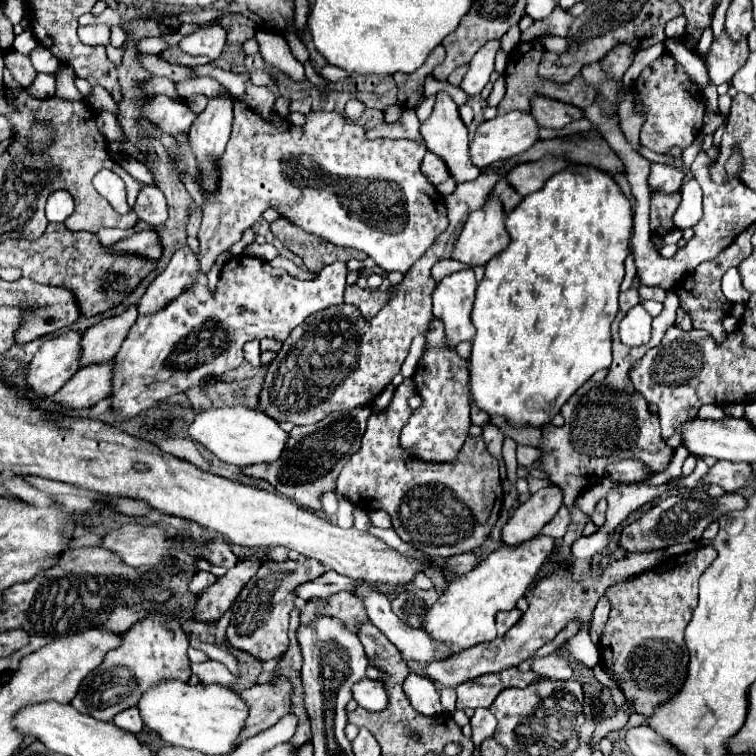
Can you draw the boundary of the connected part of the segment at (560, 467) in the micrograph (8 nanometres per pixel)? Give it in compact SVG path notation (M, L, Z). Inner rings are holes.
M629 288L627 292L621 292L621 296L619 296L619 312L611 324L613 364L609 366L607 378L601 382L591 382L591 380L585 382L583 388L565 402L565 406L561 408L561 416L565 418L565 424L561 428L555 428L555 426L541 428L541 432L543 432L541 444L539 444L541 456L537 460L539 470L543 470L553 484L559 484L559 488L563 488L565 504L571 508L571 516L573 516L573 522L571 522L565 538L561 540L561 546L557 552L559 560L569 556L569 548L571 548L573 540L583 536L583 526L589 520L587 514L583 514L581 510L575 508L575 498L581 494L581 490L587 484L595 484L603 476L605 464L637 456L653 472L661 472L669 466L669 462L673 458L673 448L669 448L661 438L659 418L653 420L653 416L649 416L647 400L633 388L627 372L649 348L657 347L667 328L674 325L679 308L679 298L675 291L667 290L663 310L652 321L650 341L639 348L629 348L629 346L621 344L621 340L617 336L617 328L625 316L625 312L629 308L633 308L637 302L639 302L639 296L637 296L635 288Z

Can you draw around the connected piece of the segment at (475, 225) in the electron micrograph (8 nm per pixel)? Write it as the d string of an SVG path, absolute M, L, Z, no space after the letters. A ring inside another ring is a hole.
M487 200L485 208L469 214L459 238L453 244L451 258L469 266L485 266L491 258L509 246L505 232L505 212L495 200Z

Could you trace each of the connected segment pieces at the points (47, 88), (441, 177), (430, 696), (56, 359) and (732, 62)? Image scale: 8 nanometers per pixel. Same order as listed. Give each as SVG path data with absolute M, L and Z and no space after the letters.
M37 74L35 82L27 88L27 91L37 99L53 98L55 96L55 78L51 74Z
M427 152L423 162L421 162L421 172L425 174L425 178L437 186L441 182L445 182L449 178L449 170L445 168L445 162L437 160L437 156L433 156L433 152Z
M409 674L403 682L403 692L411 700L413 708L425 716L436 716L441 714L441 702L439 702L439 692L435 684L417 674Z
M81 332L47 340L29 362L27 386L39 396L53 396L77 372L77 356L81 356Z
M723 30L721 36L713 40L713 44L705 56L711 82L715 86L729 82L733 78L733 74L745 64L747 56L749 56L747 38L741 38L735 42Z

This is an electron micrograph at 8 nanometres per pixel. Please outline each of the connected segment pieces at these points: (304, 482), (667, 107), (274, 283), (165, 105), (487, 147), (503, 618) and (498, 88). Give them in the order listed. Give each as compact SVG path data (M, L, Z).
M359 406L345 412L333 412L317 424L295 426L289 432L283 454L275 462L251 464L241 470L245 476L267 480L279 494L295 500L305 508L321 510L319 496L323 492L335 490L335 480L341 468L349 462L349 456L353 456L353 452L357 452L357 448L361 446L361 436L365 432L365 422L369 414L371 414L369 406Z
M663 54L651 66L647 66L635 80L633 90L639 94L647 110L647 120L641 128L641 146L657 154L667 154L673 146L685 150L695 140L695 130L699 132L705 112L701 102L703 98L697 84L691 82L683 66L677 64L671 54Z
M233 256L223 266L221 282L217 284L217 294L211 296L207 286L195 284L191 290L183 292L175 298L165 310L139 316L133 328L129 330L125 342L113 358L113 378L111 378L111 412L123 420L137 416L143 410L157 406L163 398L173 396L177 392L185 392L193 386L199 386L201 378L207 374L225 374L243 364L243 344L247 340L273 338L277 342L285 342L295 326L299 326L313 312L325 310L329 306L343 304L345 292L345 276L347 268L343 262L325 266L315 280L297 280L289 276L281 268L273 268L267 260L259 260L253 256Z
M155 96L143 106L143 114L153 120L165 134L187 134L195 120L195 114L187 108L185 100L171 100L167 96Z
M507 112L503 116L495 116L493 120L487 120L487 122L481 122L475 130L475 136L473 140L469 142L469 156L471 156L471 162L479 168L479 170L485 170L487 166L491 166L493 162L497 160L509 160L513 158L515 154L519 152L525 152L529 150L539 138L537 138L537 122L533 120L531 114L527 112Z
M513 608L513 610L507 610L507 612L499 612L495 616L495 620L497 620L497 636L503 636L511 626L517 624L519 618L521 618L521 610L519 608Z
M504 77L499 78L494 84L489 98L487 98L487 104L489 106L497 106L503 99L506 93L506 84Z

